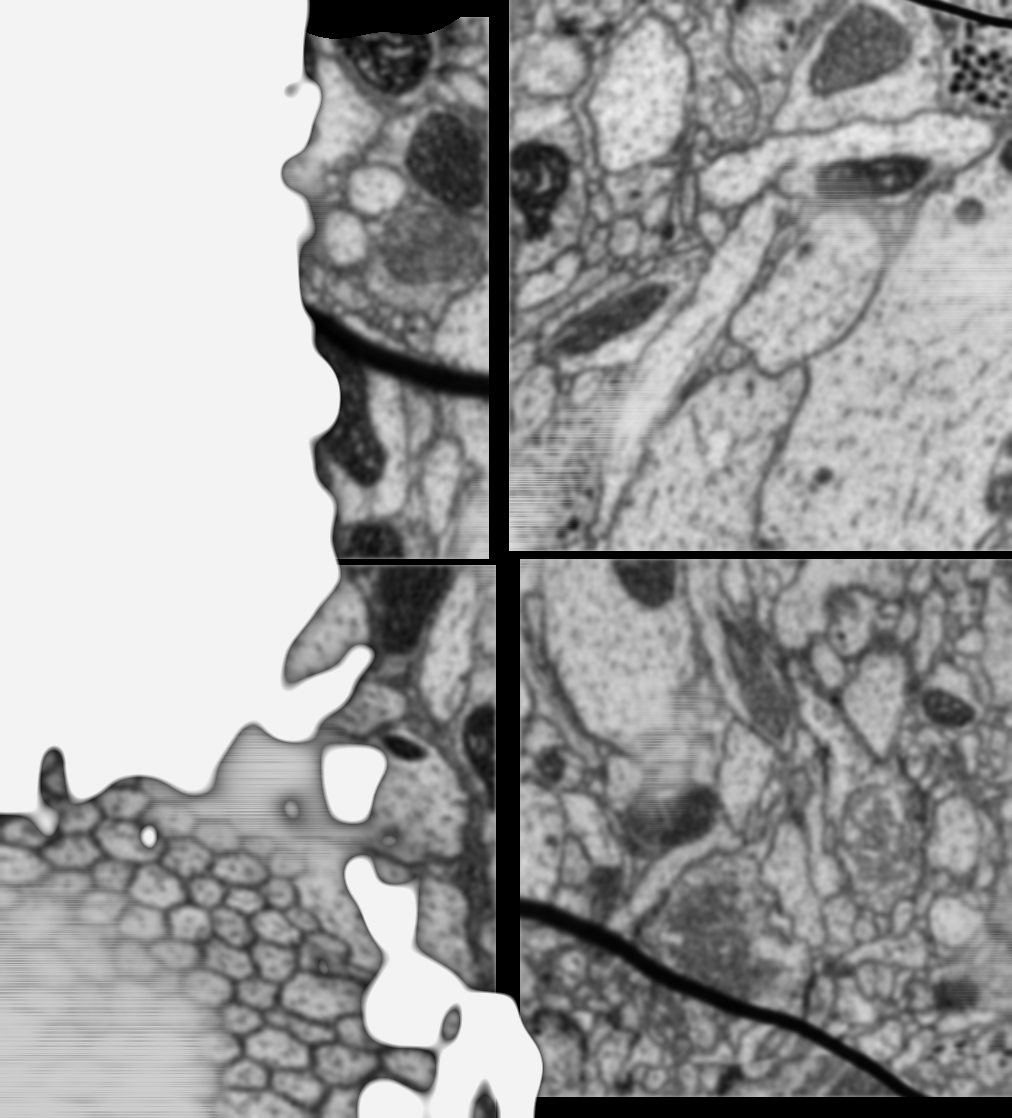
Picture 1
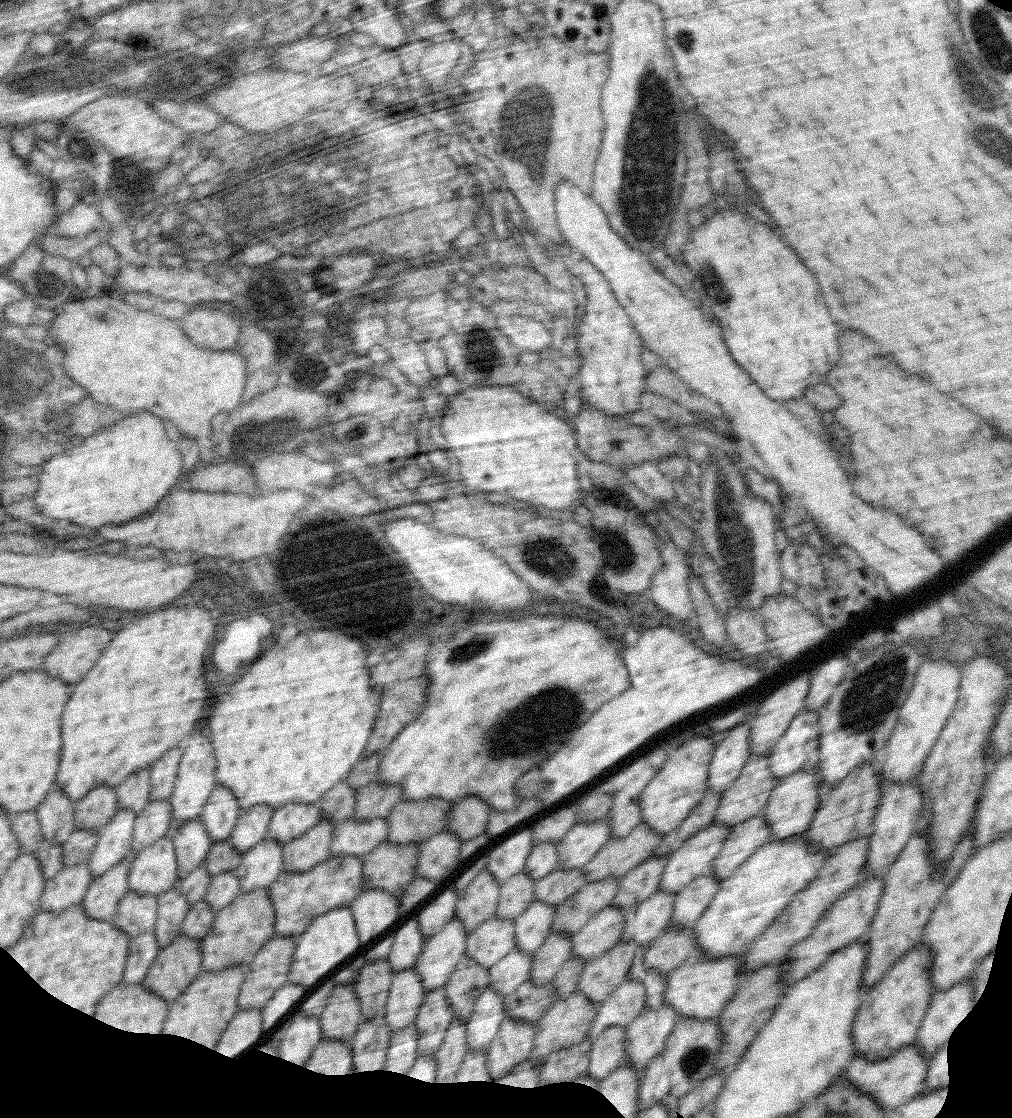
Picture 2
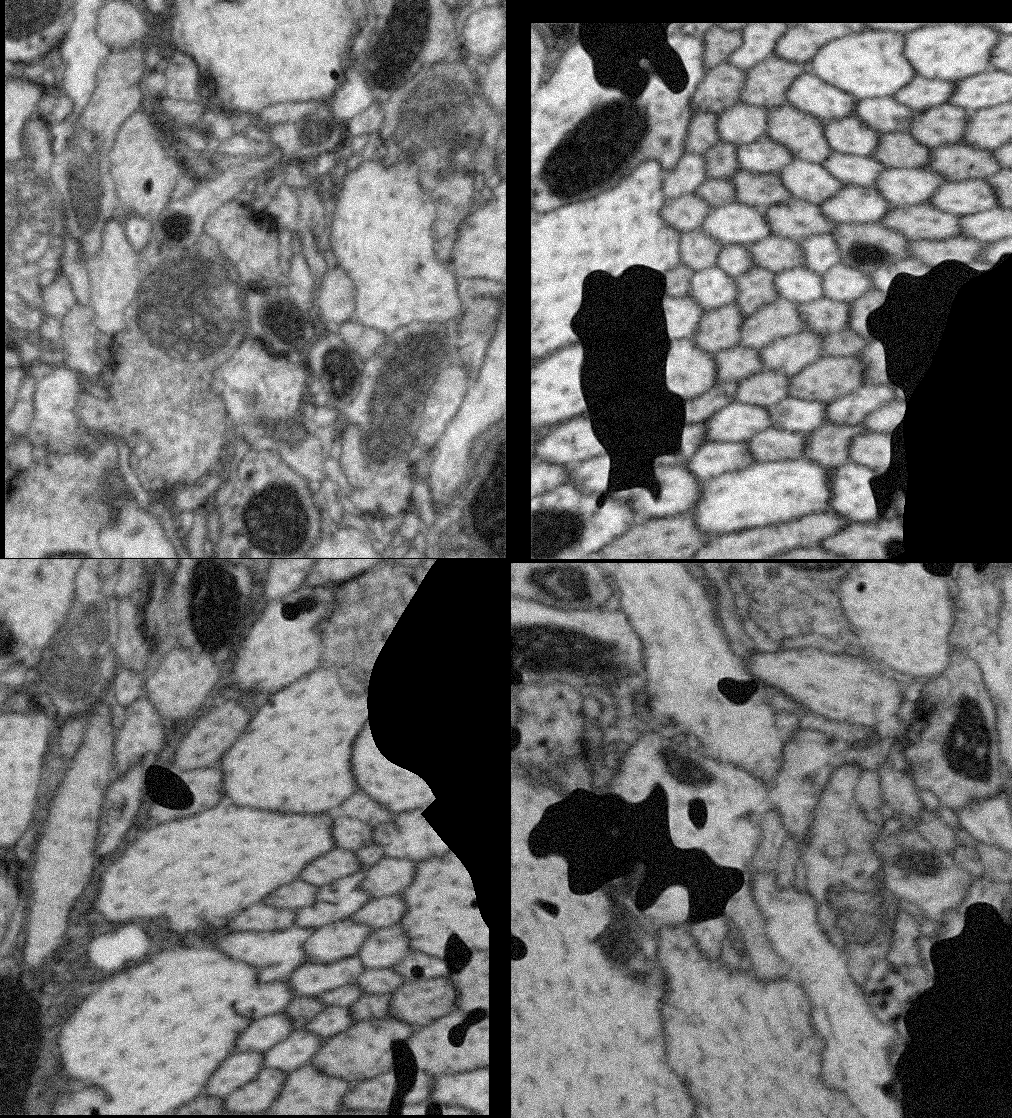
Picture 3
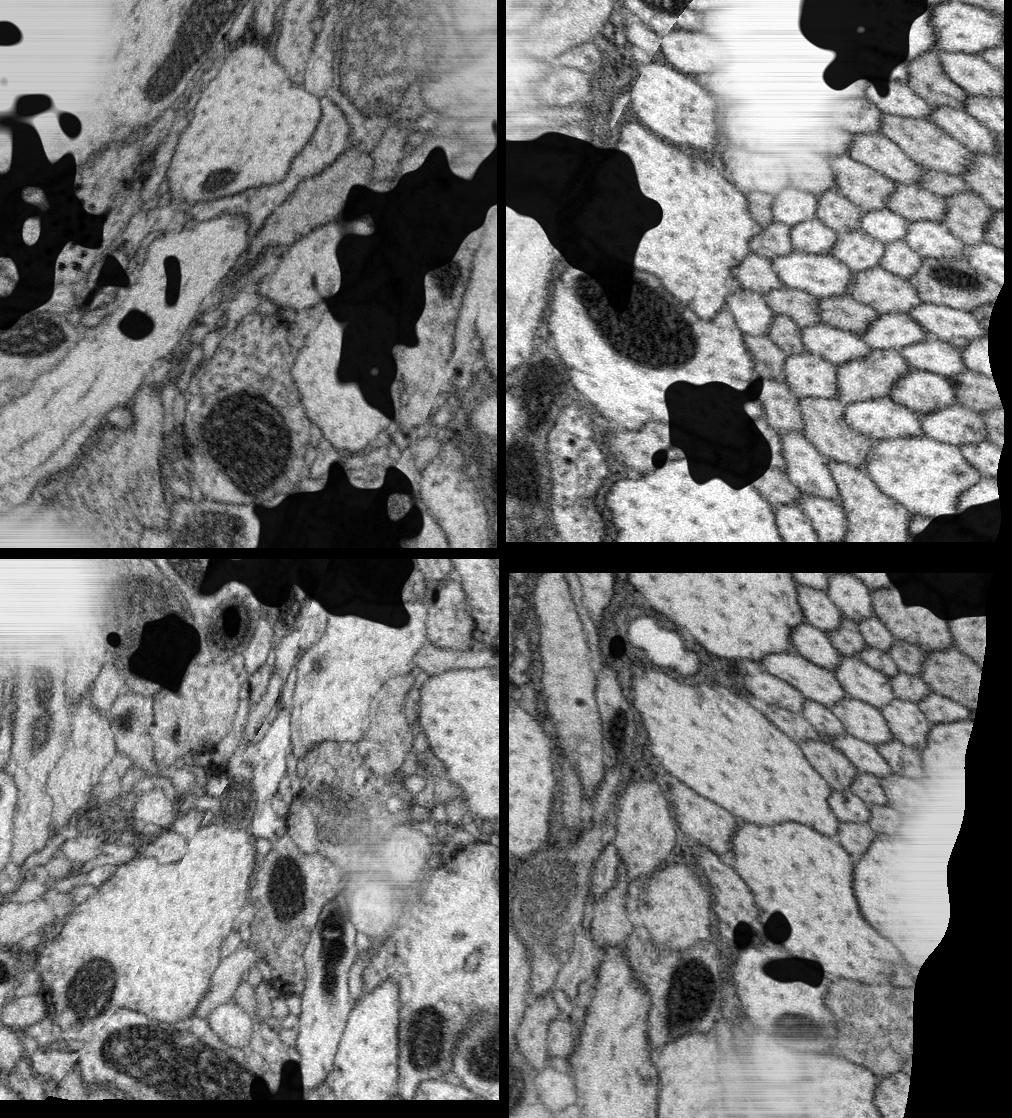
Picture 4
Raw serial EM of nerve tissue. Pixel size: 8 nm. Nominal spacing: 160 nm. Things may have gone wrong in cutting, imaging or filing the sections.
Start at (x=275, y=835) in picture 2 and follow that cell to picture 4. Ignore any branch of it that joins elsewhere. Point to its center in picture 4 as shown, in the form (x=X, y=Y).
(x=798, y=534)

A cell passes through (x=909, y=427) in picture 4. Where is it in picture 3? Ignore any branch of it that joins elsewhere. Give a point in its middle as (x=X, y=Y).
(x=810, y=93)

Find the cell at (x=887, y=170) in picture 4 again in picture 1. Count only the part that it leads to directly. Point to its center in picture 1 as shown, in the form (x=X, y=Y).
(x=212, y=989)

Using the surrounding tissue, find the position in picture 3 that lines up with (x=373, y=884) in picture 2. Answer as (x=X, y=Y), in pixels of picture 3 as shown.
(x=768, y=82)

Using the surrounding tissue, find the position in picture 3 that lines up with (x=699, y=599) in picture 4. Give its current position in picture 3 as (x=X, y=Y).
(x=183, y=986)

